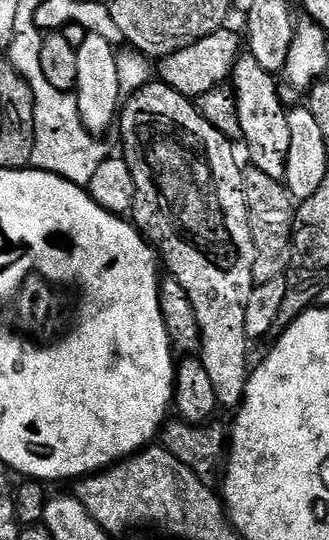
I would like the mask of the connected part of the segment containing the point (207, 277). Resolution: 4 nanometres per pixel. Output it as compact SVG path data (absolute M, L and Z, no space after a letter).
M152 81L147 83L139 91L134 92L128 101L122 106L121 116L117 121L117 132L123 138L122 158L126 159L129 165L129 173L133 173L133 185L135 186L135 210L133 212L133 222L139 228L140 235L155 248L166 274L170 278L176 279L185 289L189 296L189 302L193 305L193 313L197 313L197 325L199 326L199 341L201 344L201 360L205 365L205 373L209 373L209 381L213 384L213 390L217 393L217 401L220 408L228 413L234 412L242 407L245 389L249 378L249 366L247 367L247 346L249 340L245 333L245 313L251 304L251 295L255 292L257 280L255 278L255 246L253 237L249 229L249 213L247 212L247 202L243 192L244 168L239 167L239 159L235 156L232 140L225 138L205 117L201 117L198 106L186 95L177 93L175 89L162 81Z

